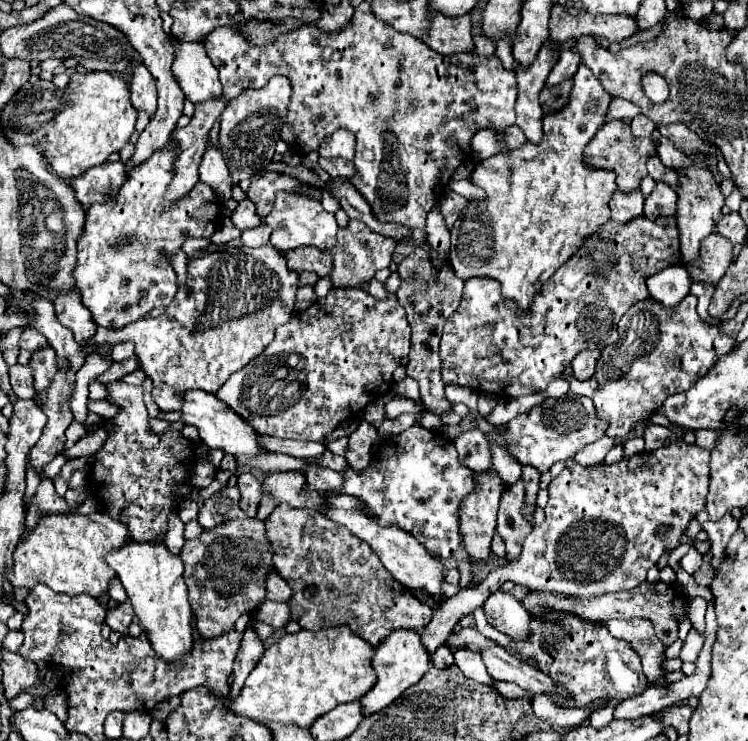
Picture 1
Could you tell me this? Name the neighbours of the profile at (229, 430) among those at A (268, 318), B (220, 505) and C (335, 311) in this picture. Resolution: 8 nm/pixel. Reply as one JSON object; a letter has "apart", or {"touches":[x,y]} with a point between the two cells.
{"A":{"touches":[192,389]},"B":"apart","C":{"touches":[239,415]}}

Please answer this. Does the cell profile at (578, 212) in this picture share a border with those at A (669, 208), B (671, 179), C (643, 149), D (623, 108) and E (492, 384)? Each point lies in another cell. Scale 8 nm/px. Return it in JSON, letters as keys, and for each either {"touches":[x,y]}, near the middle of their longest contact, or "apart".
{"A":"apart","B":"apart","C":{"touches":[598,168]},"D":{"touches":[607,109]},"E":{"touches":[562,265]}}

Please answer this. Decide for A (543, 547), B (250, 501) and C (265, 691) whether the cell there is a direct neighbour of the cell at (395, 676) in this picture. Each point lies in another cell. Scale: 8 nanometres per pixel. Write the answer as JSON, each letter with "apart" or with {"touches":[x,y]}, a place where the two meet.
{"A":{"touches":[423,644]},"B":"apart","C":{"touches":[374,672]}}

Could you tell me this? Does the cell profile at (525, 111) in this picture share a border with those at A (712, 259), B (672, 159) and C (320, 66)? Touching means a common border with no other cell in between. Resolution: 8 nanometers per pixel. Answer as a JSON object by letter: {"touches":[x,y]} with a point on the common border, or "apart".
{"A":"apart","B":"apart","C":{"touches":[516,97]}}

